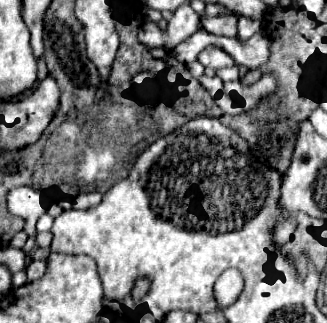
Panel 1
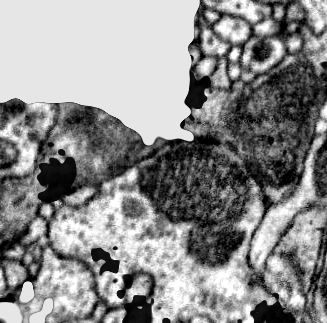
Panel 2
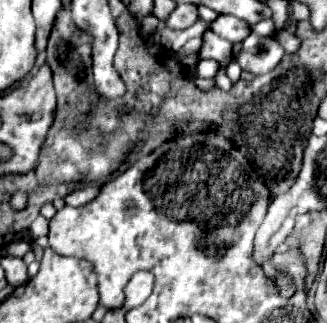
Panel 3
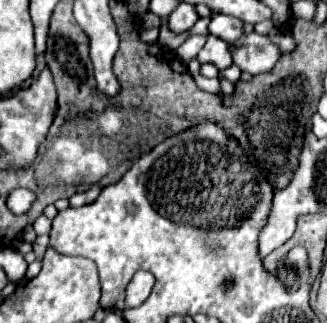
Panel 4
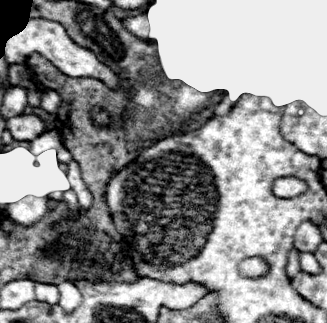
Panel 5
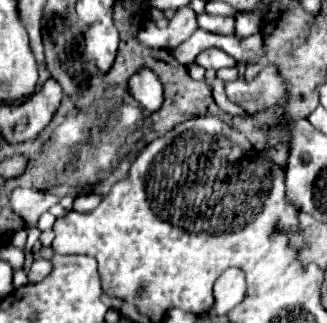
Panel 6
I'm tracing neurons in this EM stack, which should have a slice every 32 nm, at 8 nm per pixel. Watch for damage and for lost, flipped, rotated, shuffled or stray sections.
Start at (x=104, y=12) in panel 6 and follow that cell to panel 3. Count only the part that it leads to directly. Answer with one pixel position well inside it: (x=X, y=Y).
(x=90, y=11)

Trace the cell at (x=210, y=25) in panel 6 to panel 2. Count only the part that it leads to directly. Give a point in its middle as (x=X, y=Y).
(x=234, y=30)

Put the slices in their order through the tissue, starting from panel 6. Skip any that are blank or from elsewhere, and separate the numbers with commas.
6, 1, 5, 4, 3, 2

